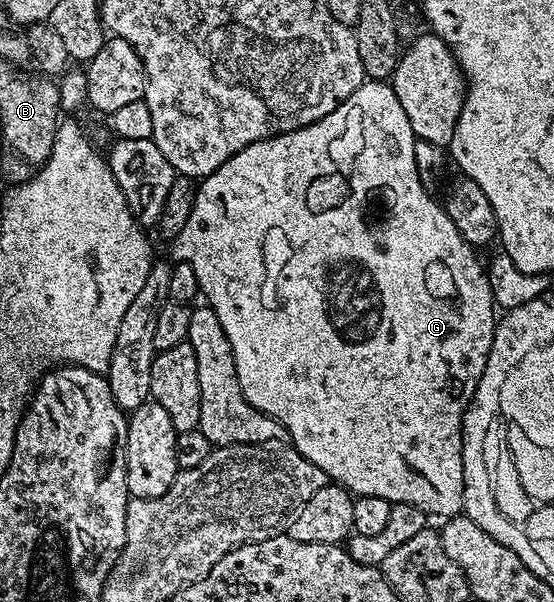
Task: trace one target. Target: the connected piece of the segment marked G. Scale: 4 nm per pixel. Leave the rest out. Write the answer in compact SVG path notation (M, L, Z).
M366 79L365 83L360 84L358 88L343 101L331 114L327 114L323 119L317 120L314 124L303 126L299 130L284 132L278 136L272 136L259 142L251 142L239 154L227 158L219 170L215 170L210 176L204 177L197 184L197 193L195 202L191 206L191 214L187 214L187 222L183 230L179 230L175 247L177 247L177 260L185 260L195 270L195 278L199 278L201 287L200 295L205 296L204 303L215 314L219 314L219 322L223 325L223 330L227 334L227 342L231 342L231 354L235 358L235 370L239 374L239 386L243 390L243 398L255 406L263 414L275 418L287 430L292 447L297 449L307 462L315 462L323 470L323 474L332 483L342 485L346 490L353 493L354 497L374 496L375 498L387 498L394 504L406 504L407 506L419 506L426 517L441 516L448 518L458 515L459 510L463 509L463 454L459 450L459 429L463 422L465 406L471 402L473 388L479 386L479 374L481 366L487 362L489 353L489 338L491 335L491 320L489 324L489 308L494 307L493 291L489 285L488 271L477 261L478 253L472 244L464 240L462 234L456 230L455 224L445 212L440 203L437 204L429 197L430 189L420 180L419 170L415 164L415 144L418 139L413 135L411 122L407 122L407 114L403 106L399 106L399 98L395 98L395 90L392 83L383 80Z

